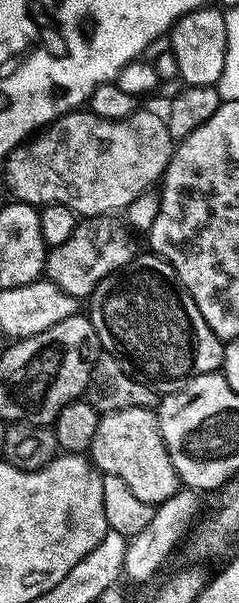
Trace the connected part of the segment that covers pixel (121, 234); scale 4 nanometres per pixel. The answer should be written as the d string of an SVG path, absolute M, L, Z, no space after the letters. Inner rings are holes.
M84 217L79 220L70 233L70 238L62 245L51 248L44 263L47 282L58 285L70 293L77 301L84 301L92 294L96 285L110 273L122 271L131 259L136 258L138 248L132 238L133 232L127 222L120 223L116 217Z

